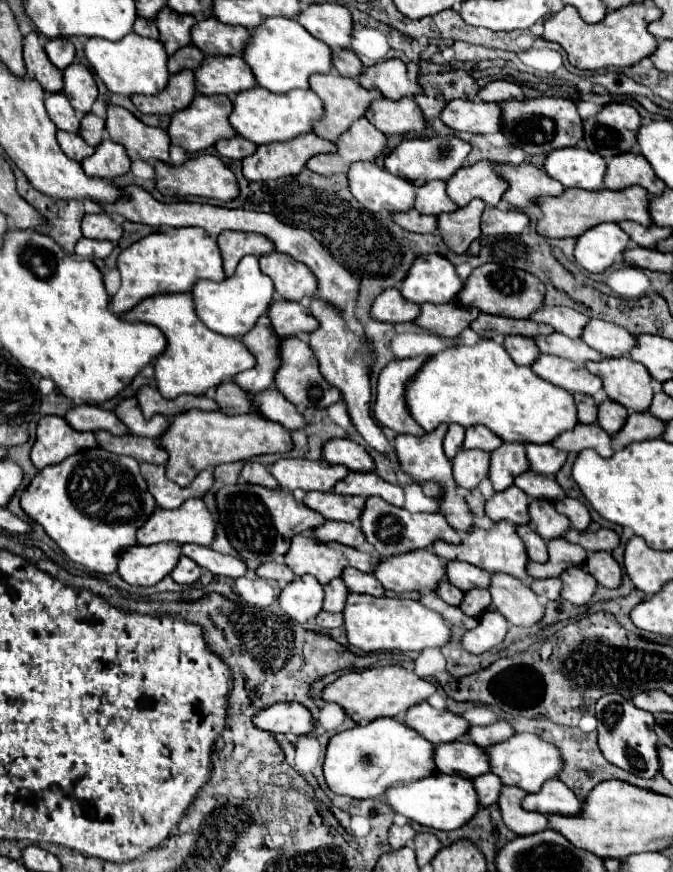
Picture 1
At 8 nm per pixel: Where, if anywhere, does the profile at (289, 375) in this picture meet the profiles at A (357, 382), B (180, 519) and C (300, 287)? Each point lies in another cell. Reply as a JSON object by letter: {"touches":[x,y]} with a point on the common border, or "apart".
{"A":{"touches":[319,368]},"B":"apart","C":"apart"}

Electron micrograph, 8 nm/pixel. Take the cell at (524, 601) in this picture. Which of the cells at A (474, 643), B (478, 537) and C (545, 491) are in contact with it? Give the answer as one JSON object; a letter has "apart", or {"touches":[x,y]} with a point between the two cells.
{"A":{"touches":[502,615]},"B":{"touches":[512,577]},"C":"apart"}

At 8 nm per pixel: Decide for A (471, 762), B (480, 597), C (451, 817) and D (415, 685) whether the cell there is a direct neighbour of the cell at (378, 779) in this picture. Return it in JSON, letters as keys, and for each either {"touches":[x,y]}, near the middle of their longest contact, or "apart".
{"A":{"touches":[432,759]},"B":"apart","C":{"touches":[407,781]},"D":{"touches":[378,718]}}

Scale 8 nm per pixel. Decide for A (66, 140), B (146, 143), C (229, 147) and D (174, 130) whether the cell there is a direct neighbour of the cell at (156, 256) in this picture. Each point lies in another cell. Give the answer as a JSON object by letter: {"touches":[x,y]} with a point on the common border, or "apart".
{"A":"apart","B":"apart","C":"apart","D":"apart"}

